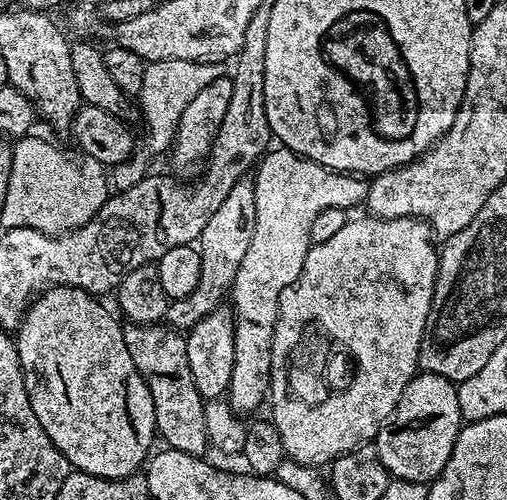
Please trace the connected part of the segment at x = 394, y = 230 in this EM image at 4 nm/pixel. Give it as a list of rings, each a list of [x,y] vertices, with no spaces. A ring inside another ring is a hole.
[[[350,218],[329,240],[310,246],[307,261],[303,261],[303,269],[292,287],[283,289],[279,297],[279,313],[275,325],[275,337],[271,341],[271,373],[269,374],[269,395],[273,399],[273,415],[271,421],[279,429],[279,437],[283,437],[283,449],[286,456],[296,463],[310,465],[332,464],[333,460],[349,451],[366,446],[376,440],[382,427],[393,415],[395,405],[407,389],[413,376],[418,374],[417,358],[421,352],[421,341],[425,337],[425,326],[429,320],[429,311],[433,307],[433,290],[437,280],[438,244],[433,244],[435,236],[432,227],[421,219],[365,219]]]

